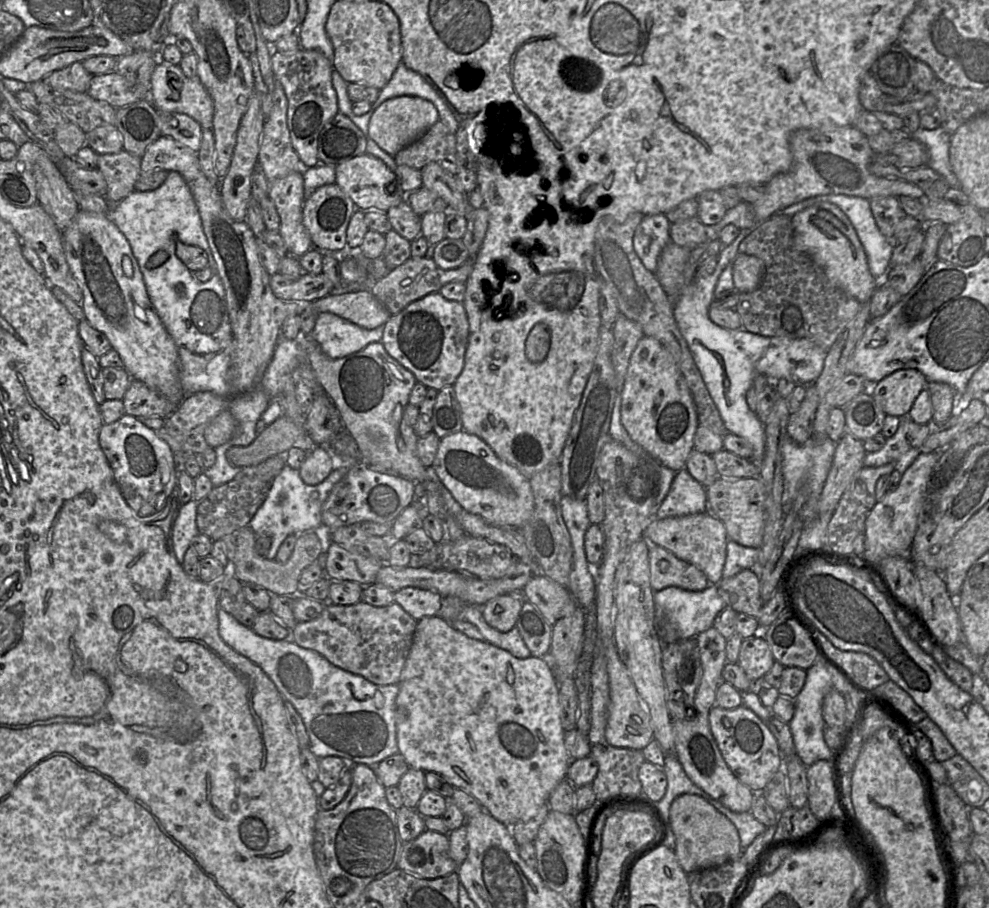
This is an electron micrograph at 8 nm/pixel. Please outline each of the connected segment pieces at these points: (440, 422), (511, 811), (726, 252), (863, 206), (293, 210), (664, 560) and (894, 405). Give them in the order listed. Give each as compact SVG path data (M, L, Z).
M453 385L438 391L432 416L433 432L441 439L462 430L461 408Z
M427 616L417 621L412 645L397 685L399 686L396 698L397 744L409 768L441 775L454 788L462 789L473 796L485 811L504 825L512 827L520 821L530 819L542 805L548 804L550 794L557 784L567 778L571 759L564 745L565 731L560 718L558 684L548 658L533 656L525 659L515 658L509 652L486 641L467 637L439 616Z
M729 244L721 250L717 265L710 275L700 279L693 277L680 296L674 299L673 313L726 431L749 443L752 455L748 460L759 468L765 450L765 425L750 410L746 401L746 394L755 377L763 374L773 380L790 378L796 384L809 385L821 374L827 351L807 339L766 337L743 328L725 329L710 321L708 311L714 300L716 283L722 271L737 256L739 245Z
M842 194L821 195L817 196L817 199L818 202L826 201L835 204L845 213L853 225L860 243L863 246L863 249L867 256L870 273L876 281L883 279L889 267L891 266L891 257L894 246L897 242L891 242L887 240L879 230L871 211L870 200Z
M293 172L286 177L271 181L268 186L268 197L273 201L280 217L279 234L288 253L300 258L313 247L303 224L303 174Z
M649 544L649 581L654 592L671 586L696 592L711 585L697 567L654 544Z
M902 369L872 384L872 397L887 416L899 418L908 414L919 394L928 386L927 378L918 370Z

